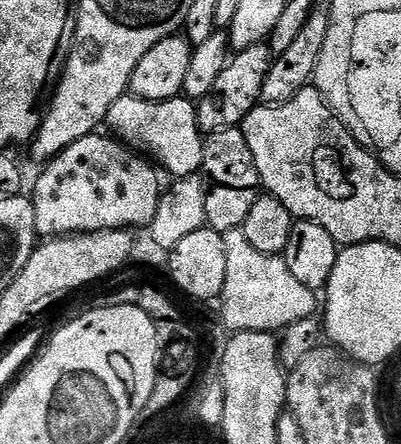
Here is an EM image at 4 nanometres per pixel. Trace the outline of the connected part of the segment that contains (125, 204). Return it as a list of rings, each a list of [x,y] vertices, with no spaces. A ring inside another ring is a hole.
[[[100,134],[74,141],[41,170],[45,171],[30,192],[37,236],[49,240],[98,231],[151,228],[162,194],[161,172],[128,144],[111,134]]]

